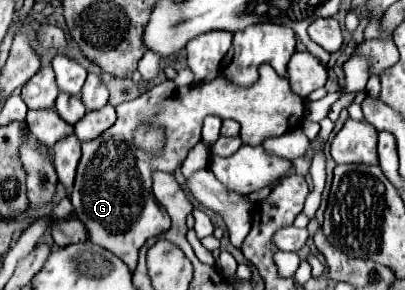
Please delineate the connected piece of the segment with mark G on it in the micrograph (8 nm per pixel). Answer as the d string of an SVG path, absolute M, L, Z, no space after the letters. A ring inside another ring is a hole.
M265 63L259 67L259 79L249 87L233 85L233 81L229 81L223 75L219 75L211 83L191 85L191 87L175 87L173 81L167 79L167 81L155 85L153 89L149 89L147 93L139 95L137 99L117 105L115 109L117 109L115 125L109 127L105 133L101 133L101 137L95 137L93 141L83 143L83 157L81 157L79 167L77 167L77 179L73 185L71 203L75 207L75 215L85 223L85 227L89 231L89 239L93 243L103 245L105 249L113 251L133 271L137 265L137 253L139 253L141 245L149 237L157 237L163 231L167 231L171 225L171 219L163 215L161 207L157 205L157 201L151 193L151 173L157 169L173 173L175 167L183 163L189 149L201 141L201 127L203 127L205 117L217 115L221 119L235 119L241 125L243 143L261 145L261 141L265 137L277 137L277 135L287 133L289 129L301 127L303 117L305 117L305 99L299 95L293 95L287 77L277 75L277 71ZM141 123L155 123L163 129L165 145L163 145L161 153L151 155L151 153L145 153L143 149L137 149L137 145L133 145L133 133Z

